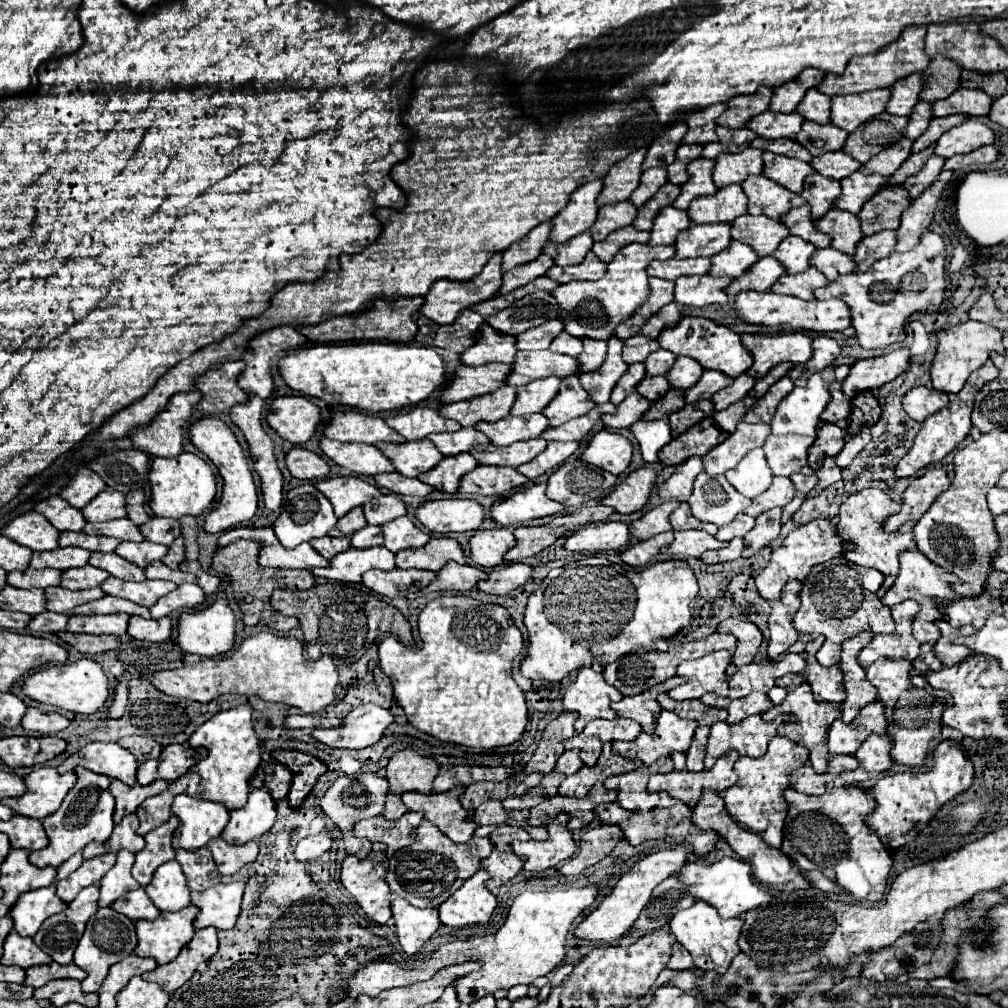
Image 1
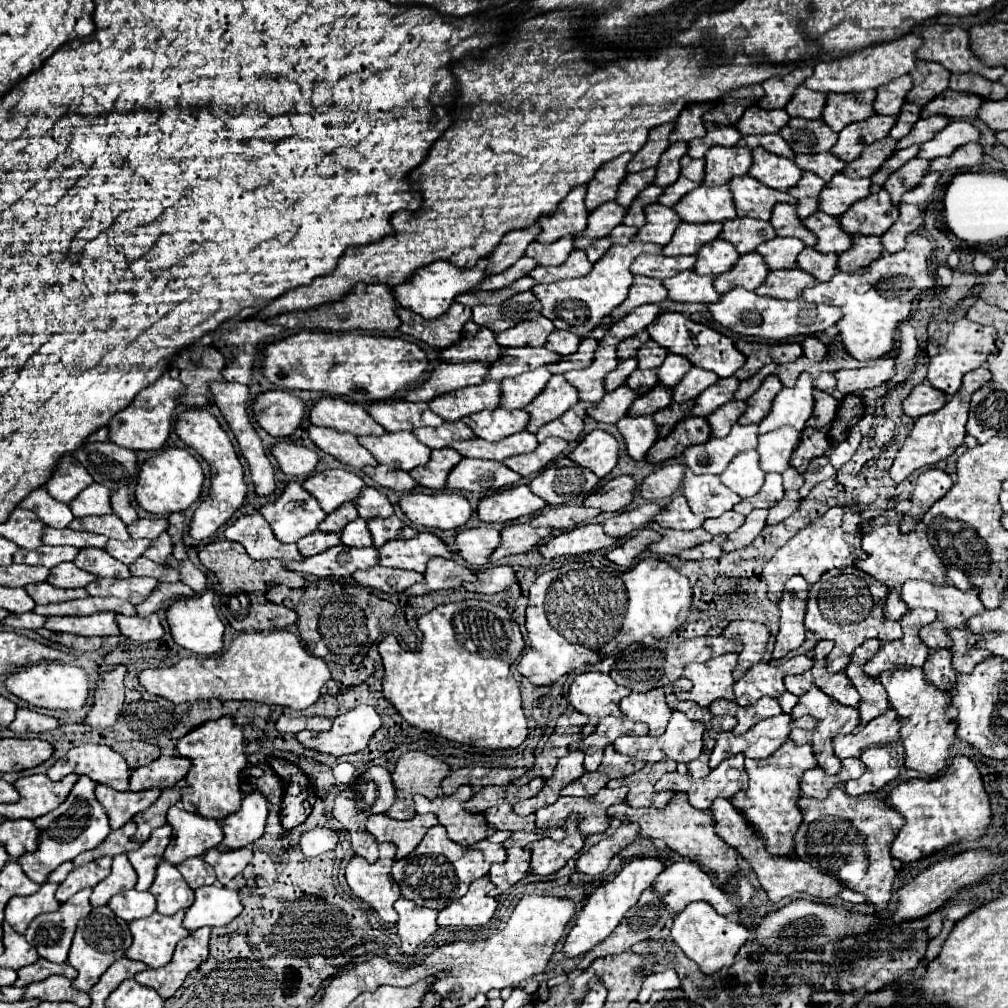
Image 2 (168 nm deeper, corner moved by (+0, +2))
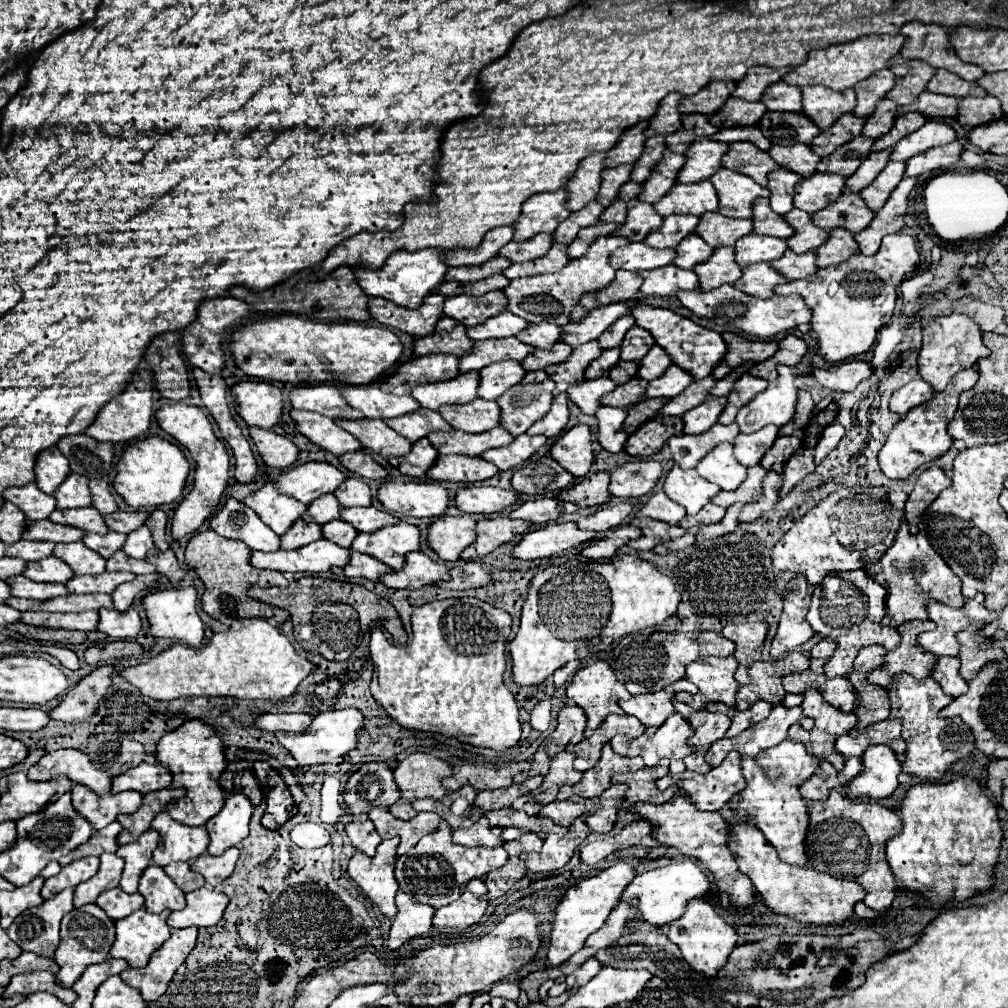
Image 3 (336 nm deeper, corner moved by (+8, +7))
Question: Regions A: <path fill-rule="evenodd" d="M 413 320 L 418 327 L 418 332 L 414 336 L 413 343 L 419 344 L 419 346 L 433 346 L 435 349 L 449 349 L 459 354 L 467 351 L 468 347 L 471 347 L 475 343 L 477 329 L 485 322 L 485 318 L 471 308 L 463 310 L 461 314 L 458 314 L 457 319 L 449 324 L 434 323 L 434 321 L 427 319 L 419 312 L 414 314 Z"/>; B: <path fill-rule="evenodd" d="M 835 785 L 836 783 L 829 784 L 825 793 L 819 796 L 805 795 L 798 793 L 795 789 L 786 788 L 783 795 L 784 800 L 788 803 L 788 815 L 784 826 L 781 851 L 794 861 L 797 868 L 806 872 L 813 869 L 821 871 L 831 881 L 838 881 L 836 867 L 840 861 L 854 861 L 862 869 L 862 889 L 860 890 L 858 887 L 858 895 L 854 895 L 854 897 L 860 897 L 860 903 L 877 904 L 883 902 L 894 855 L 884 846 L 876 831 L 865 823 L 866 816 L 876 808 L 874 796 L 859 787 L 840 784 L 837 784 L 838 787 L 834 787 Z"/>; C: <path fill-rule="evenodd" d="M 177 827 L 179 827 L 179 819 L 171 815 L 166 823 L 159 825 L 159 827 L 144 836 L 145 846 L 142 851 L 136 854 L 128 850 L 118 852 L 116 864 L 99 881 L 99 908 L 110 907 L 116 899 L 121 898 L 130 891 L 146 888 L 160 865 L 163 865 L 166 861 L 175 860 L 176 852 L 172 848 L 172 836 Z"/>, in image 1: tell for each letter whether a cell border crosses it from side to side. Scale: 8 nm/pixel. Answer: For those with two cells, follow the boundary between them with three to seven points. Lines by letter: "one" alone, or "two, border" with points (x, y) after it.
A: one
B: one
C: two, border (135, 854), (130, 874), (140, 887)

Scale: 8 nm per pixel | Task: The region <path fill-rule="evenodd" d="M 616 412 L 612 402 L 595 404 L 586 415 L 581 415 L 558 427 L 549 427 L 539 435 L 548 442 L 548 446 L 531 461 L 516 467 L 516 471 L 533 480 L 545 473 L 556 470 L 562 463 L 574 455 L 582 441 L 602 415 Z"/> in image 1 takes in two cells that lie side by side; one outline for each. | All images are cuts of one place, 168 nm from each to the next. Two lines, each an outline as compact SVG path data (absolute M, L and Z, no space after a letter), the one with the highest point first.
M612 402L595 404L586 415L581 415L581 417L572 419L558 427L549 427L539 437L547 442L581 442L582 439L588 436L593 426L597 425L597 422L601 420L602 415L614 412L616 412L616 407Z
M550 441L548 446L531 461L516 467L516 471L533 480L545 473L556 470L562 463L574 455L579 448L579 442Z

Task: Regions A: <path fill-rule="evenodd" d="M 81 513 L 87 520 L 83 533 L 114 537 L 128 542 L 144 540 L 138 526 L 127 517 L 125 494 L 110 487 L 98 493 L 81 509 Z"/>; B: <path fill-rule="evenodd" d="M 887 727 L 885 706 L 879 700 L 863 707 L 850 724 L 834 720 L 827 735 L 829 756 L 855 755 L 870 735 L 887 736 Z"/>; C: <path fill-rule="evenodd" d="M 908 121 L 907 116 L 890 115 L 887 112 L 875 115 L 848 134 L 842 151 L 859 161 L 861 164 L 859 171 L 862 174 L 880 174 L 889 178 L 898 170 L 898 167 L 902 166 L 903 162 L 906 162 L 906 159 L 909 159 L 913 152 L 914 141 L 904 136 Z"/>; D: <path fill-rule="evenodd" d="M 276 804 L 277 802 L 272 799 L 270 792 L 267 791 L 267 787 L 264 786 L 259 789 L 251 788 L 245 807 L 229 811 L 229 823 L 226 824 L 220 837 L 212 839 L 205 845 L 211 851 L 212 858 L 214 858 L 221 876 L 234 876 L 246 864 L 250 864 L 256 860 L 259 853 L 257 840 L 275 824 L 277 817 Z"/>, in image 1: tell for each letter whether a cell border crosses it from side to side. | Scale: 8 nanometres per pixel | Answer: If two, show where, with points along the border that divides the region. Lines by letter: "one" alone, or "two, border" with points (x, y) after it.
A: two, border (126, 516), (100, 522), (87, 522)
B: one
C: two, border (904, 136), (880, 150), (861, 165)
D: two, border (220, 837), (232, 844), (244, 844), (249, 841), (256, 842)

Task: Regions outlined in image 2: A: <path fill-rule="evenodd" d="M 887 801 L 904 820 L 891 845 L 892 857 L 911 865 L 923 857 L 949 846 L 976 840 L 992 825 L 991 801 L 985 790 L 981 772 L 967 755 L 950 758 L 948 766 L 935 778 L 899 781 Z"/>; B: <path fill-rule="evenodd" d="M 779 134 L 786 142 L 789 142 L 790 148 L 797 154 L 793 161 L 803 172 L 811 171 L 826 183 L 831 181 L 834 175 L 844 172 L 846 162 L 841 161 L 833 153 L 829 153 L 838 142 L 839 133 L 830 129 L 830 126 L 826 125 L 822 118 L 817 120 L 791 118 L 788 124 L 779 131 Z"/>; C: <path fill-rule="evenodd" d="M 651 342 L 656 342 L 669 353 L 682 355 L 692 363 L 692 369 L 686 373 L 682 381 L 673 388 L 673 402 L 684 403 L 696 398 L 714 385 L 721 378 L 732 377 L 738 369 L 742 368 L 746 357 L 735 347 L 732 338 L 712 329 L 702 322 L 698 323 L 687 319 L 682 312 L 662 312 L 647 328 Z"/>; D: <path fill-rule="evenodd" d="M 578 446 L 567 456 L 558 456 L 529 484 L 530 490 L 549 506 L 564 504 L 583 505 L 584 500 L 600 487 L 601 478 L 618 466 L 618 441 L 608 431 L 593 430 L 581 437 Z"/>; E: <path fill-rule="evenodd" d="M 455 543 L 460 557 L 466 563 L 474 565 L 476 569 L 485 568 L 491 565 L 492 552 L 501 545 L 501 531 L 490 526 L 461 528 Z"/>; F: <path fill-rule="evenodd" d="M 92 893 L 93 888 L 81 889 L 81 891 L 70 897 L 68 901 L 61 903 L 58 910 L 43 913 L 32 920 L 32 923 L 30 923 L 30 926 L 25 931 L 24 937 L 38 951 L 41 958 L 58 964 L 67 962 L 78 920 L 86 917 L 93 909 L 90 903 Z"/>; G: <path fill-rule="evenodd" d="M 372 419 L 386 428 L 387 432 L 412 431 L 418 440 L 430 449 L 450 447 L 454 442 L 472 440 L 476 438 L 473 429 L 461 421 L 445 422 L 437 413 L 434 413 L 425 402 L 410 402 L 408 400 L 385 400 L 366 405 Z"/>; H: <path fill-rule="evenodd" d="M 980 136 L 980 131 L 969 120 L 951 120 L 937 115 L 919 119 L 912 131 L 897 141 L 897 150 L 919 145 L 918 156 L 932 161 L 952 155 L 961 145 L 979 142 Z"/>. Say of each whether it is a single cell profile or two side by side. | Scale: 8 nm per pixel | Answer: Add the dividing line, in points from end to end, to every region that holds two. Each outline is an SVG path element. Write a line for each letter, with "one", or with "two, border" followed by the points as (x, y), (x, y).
A: one
B: two, border (828, 152), (812, 152), (797, 154)
C: two, border (693, 366), (700, 366), (711, 370), (721, 377)
D: two, border (567, 456), (584, 466), (601, 477)
E: one
F: one
G: two, border (444, 421), (439, 426), (422, 426), (416, 428), (413, 432)
H: two, border (951, 120), (933, 137), (919, 146)

